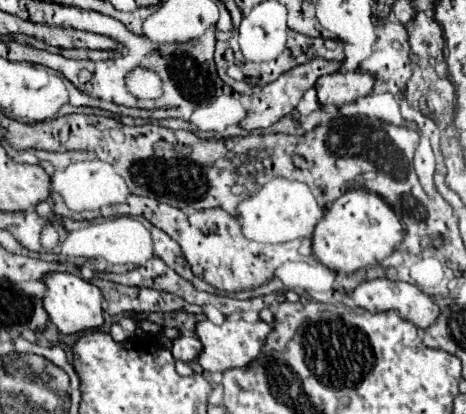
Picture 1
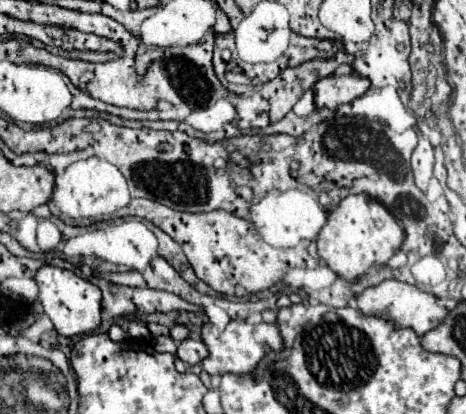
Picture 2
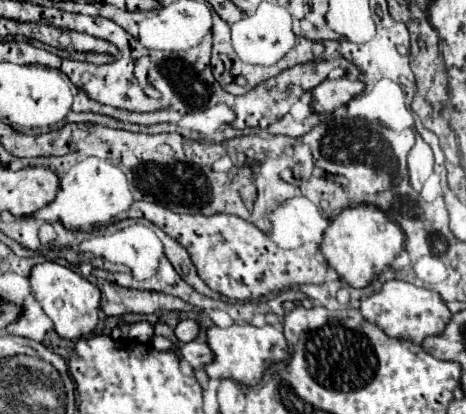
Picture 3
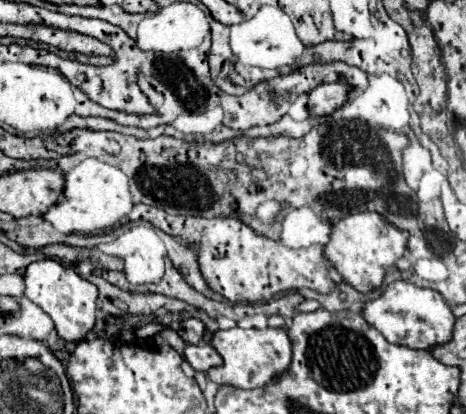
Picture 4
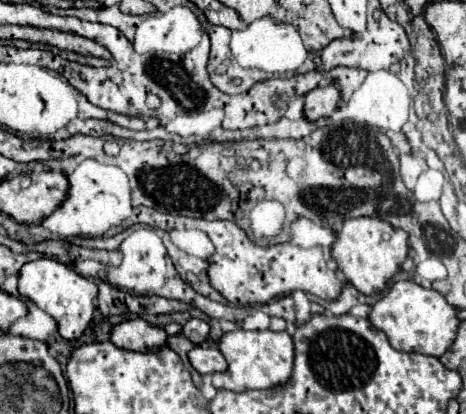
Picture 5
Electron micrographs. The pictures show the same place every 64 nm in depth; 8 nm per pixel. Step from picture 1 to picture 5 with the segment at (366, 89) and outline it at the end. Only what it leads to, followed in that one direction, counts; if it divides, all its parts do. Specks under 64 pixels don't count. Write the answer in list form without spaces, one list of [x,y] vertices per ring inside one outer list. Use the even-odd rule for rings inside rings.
[[[324,86],[324,88],[314,88],[312,92],[306,94],[306,104],[304,104],[304,114],[308,120],[318,120],[318,118],[324,118],[324,116],[330,116],[338,102],[340,102],[342,94],[336,86]]]

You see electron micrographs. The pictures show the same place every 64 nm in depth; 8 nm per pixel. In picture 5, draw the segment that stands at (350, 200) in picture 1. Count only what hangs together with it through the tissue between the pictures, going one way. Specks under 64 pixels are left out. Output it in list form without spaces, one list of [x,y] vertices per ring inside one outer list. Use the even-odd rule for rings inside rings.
[[[370,216],[344,220],[342,230],[336,232],[336,242],[330,248],[330,256],[338,264],[338,270],[342,270],[346,280],[366,296],[384,290],[386,280],[400,270],[400,264],[404,262],[406,254],[408,254],[408,232],[394,228],[392,224],[384,224],[384,220],[380,218]]]

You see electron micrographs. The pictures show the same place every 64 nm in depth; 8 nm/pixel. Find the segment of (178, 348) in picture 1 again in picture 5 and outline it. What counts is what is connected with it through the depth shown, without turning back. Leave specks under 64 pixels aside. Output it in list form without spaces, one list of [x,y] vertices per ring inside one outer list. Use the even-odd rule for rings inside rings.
[[[196,346],[188,352],[188,360],[192,368],[200,374],[212,374],[212,372],[222,372],[228,364],[222,356],[222,352],[216,346]]]

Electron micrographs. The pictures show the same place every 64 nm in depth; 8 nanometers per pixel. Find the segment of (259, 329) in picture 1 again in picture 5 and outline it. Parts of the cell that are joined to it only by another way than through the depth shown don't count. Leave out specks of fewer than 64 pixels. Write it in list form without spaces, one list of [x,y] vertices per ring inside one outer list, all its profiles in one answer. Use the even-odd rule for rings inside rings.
[[[234,330],[222,334],[218,340],[218,350],[228,362],[228,370],[214,372],[212,384],[216,388],[228,388],[232,392],[244,392],[244,390],[264,390],[276,384],[282,384],[292,374],[292,362],[294,362],[294,344],[292,336],[288,332],[272,332],[272,330]]]

